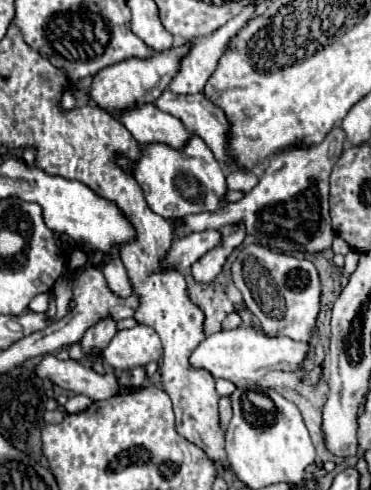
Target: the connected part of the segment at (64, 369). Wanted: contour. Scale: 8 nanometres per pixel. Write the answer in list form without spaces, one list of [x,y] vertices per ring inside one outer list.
[[[55,355],[43,357],[43,361],[37,367],[37,375],[51,379],[55,385],[67,391],[81,393],[91,401],[103,401],[115,395],[129,395],[139,391],[139,387],[121,387],[119,377],[113,371],[101,375],[95,373],[91,367],[81,365],[73,359],[59,361]]]

